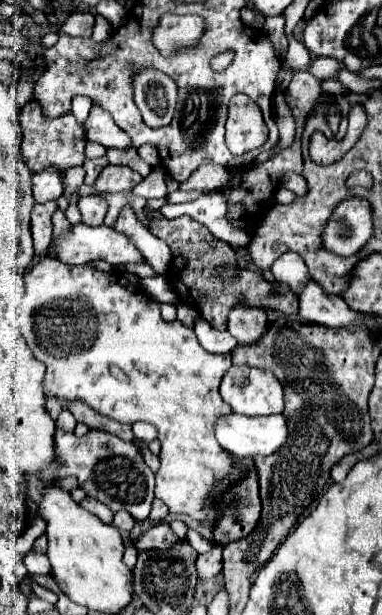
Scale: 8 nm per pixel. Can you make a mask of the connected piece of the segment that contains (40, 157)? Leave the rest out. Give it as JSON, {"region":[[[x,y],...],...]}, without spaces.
{"region":[[[27,101],[21,109],[19,115],[19,123],[23,129],[23,145],[21,145],[21,153],[23,153],[23,161],[27,163],[27,167],[31,171],[43,171],[49,165],[61,167],[61,171],[65,171],[69,165],[83,165],[85,161],[85,129],[83,125],[77,123],[77,119],[73,117],[73,113],[67,113],[59,119],[53,121],[45,121],[43,113],[41,113],[41,105],[37,101]]]}

